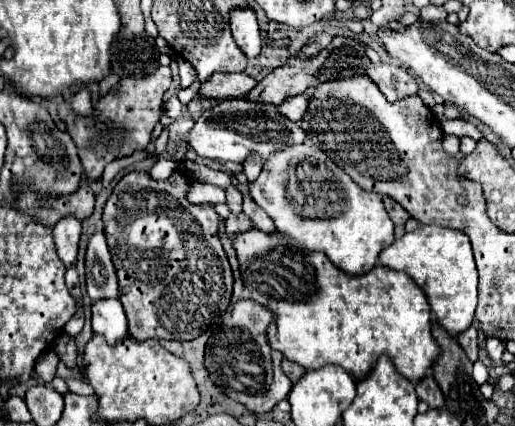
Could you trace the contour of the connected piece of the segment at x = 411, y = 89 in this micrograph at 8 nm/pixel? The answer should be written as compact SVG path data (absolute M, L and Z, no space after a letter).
M377 63L377 65L371 65L365 73L375 81L379 91L391 103L397 103L399 99L417 95L417 91L419 91L419 85L417 85L415 77L409 75L409 71L403 69L401 65Z

